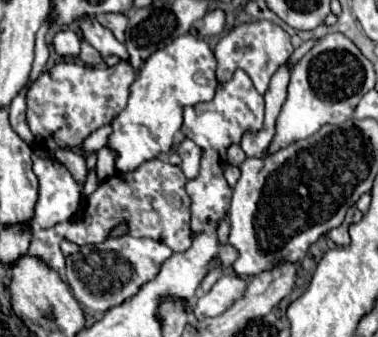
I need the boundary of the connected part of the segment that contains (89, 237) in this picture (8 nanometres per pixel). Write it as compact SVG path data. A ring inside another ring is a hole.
M151 159L139 165L135 171L129 173L115 173L99 183L99 187L87 197L87 205L83 211L83 219L77 223L59 223L49 229L33 229L31 245L27 255L37 257L41 263L57 271L61 279L67 283L65 277L65 262L61 262L61 239L69 239L77 245L91 245L101 243L109 237L109 231L121 223L129 221L129 235L133 237L153 237L169 245L175 253L183 253L191 247L193 231L189 227L189 207L191 199L185 193L187 177L177 165L171 165L161 159Z

